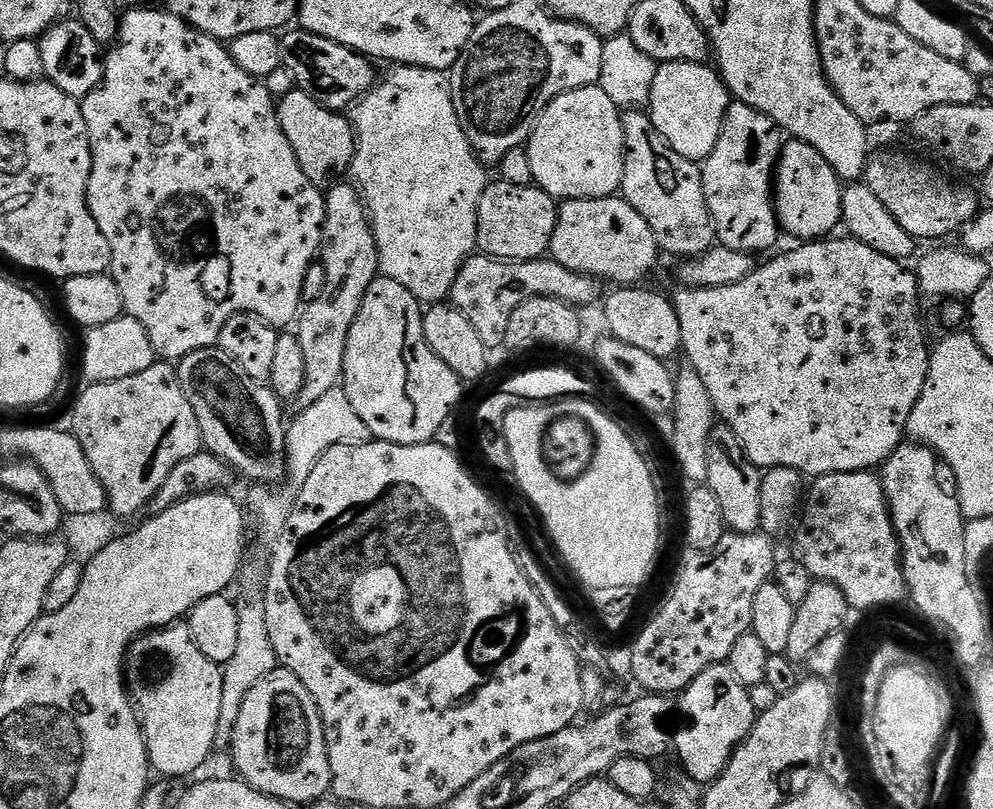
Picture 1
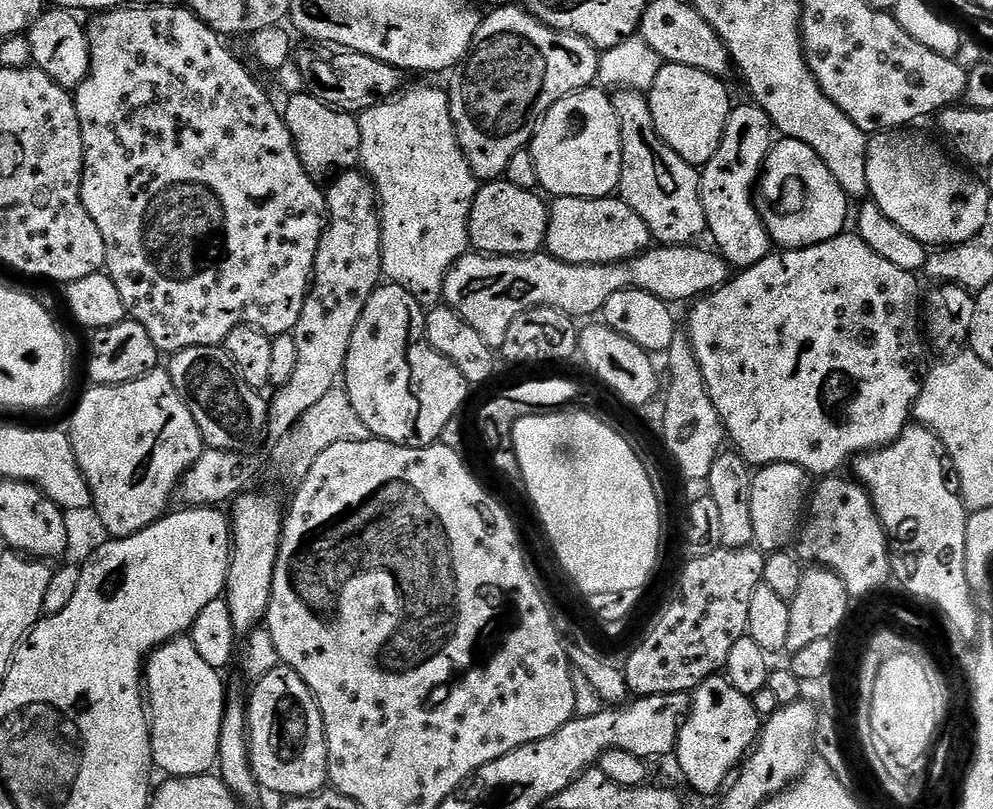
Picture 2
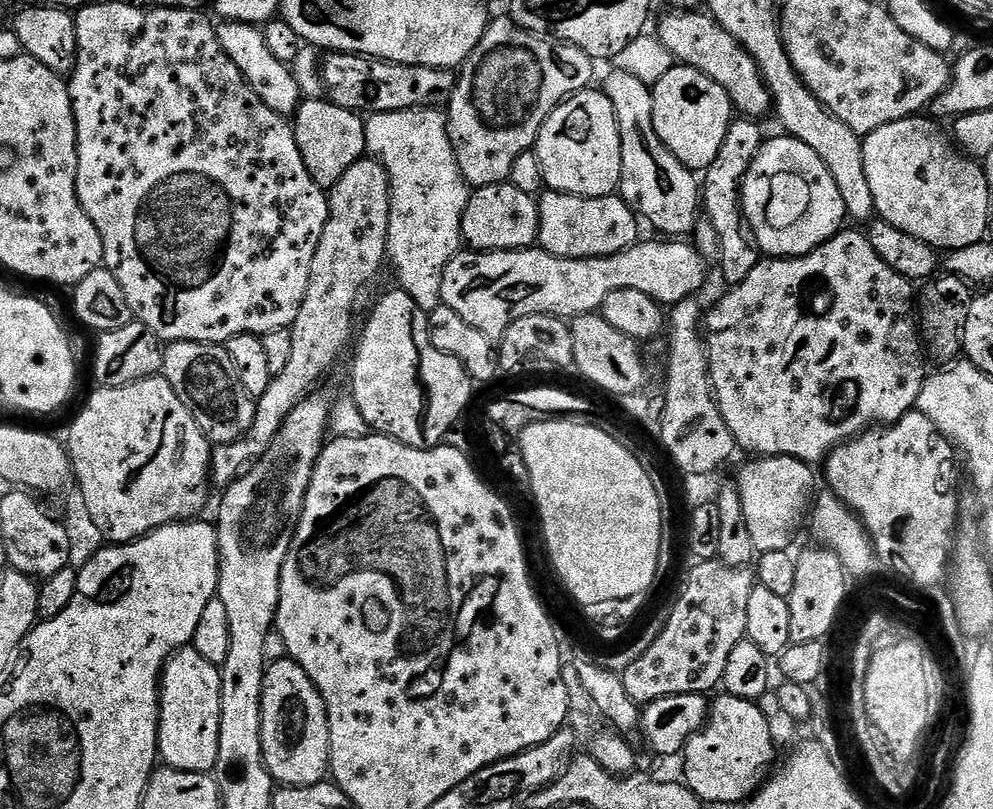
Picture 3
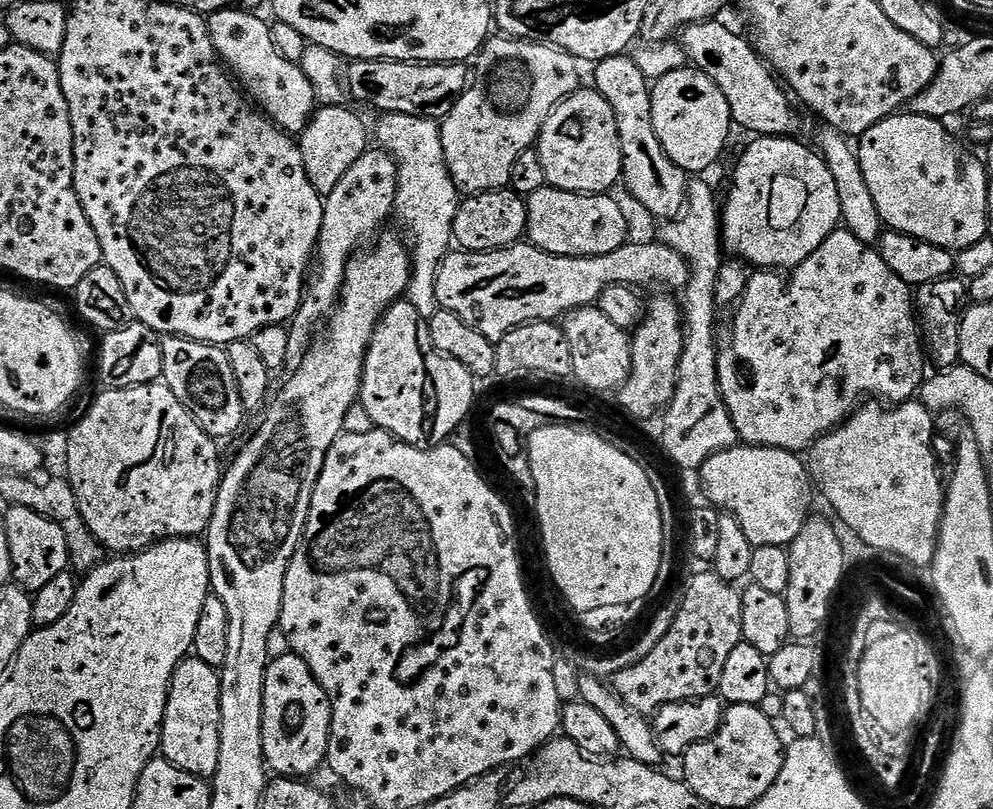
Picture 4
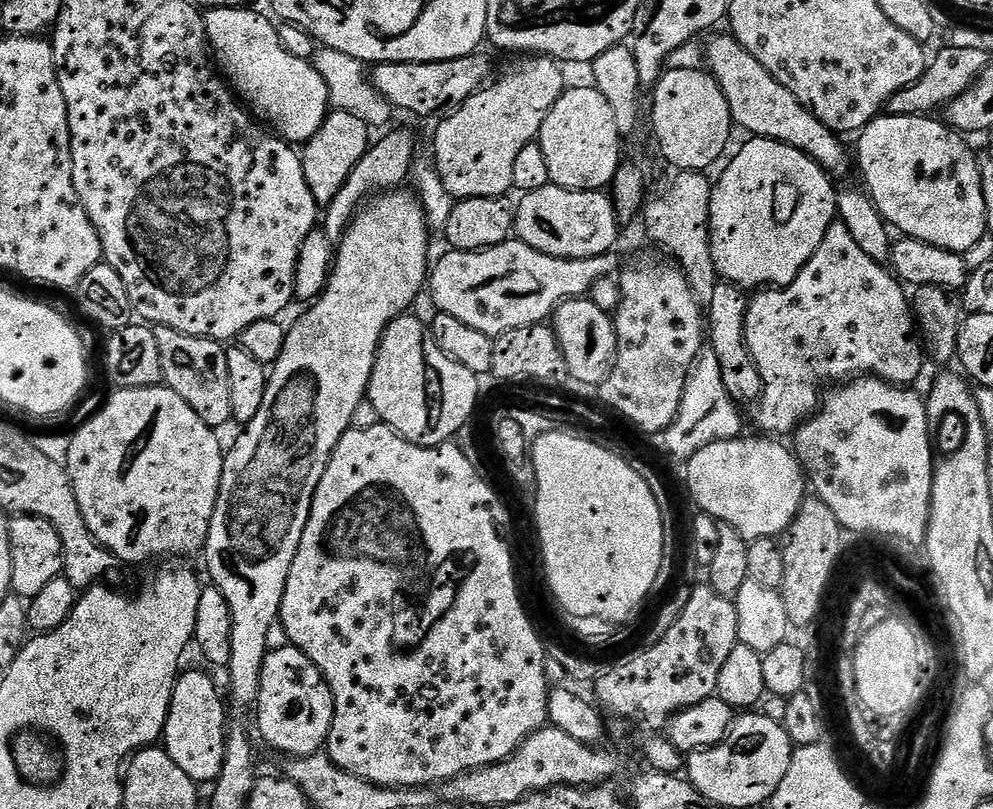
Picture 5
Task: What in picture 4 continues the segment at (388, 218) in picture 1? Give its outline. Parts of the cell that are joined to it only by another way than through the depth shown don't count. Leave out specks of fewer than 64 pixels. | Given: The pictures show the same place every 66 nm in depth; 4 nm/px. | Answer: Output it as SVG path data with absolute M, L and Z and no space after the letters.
M389 112L379 117L380 125L374 128L374 136L378 139L379 147L385 152L392 153L396 157L400 169L398 170L398 194L394 209L395 219L400 219L400 224L408 228L406 243L412 257L412 277L408 283L406 299L418 314L422 314L424 320L434 318L434 314L441 308L438 302L438 270L442 262L448 257L453 247L452 227L454 218L460 209L462 193L450 178L450 170L446 166L446 158L442 154L442 134L437 121L428 120L424 116L411 116L410 114L394 114Z

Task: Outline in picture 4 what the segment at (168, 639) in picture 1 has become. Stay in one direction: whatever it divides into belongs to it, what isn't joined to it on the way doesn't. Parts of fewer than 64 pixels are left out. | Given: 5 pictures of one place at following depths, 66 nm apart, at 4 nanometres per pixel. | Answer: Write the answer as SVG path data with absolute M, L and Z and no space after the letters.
M189 658L174 670L174 678L168 691L160 735L163 759L195 776L211 778L218 770L219 741L220 673L206 662Z

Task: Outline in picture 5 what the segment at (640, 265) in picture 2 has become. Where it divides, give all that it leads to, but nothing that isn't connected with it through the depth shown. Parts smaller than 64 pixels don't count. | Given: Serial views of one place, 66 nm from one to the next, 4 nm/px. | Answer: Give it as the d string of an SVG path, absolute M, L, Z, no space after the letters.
M515 238L506 239L498 246L481 252L448 250L445 253L445 256L437 264L435 261L430 268L430 291L437 312L451 314L453 318L466 322L466 326L482 330L482 334L493 338L501 336L511 328L545 323L563 300L587 297L598 278L611 276L617 271L615 255L612 254L585 260L563 260L550 254L542 254Z

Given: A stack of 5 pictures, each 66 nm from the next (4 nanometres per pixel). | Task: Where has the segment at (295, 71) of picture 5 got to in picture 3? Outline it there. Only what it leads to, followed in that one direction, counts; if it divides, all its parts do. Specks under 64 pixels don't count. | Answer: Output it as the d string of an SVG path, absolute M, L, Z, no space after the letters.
M229 20L216 28L216 37L222 50L226 50L226 54L234 62L234 66L242 70L254 94L258 94L258 98L262 98L262 102L266 102L266 106L270 106L270 110L274 110L279 116L291 117L302 103L300 87L291 67L278 62L278 58L270 54L269 47L264 41L263 31L255 24L239 24Z

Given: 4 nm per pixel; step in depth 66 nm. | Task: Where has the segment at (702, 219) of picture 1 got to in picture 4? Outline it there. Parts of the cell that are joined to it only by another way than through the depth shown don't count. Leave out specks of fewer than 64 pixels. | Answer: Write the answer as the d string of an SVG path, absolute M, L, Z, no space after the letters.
M628 54L601 60L595 68L595 91L600 92L606 102L610 102L610 110L614 110L614 118L618 122L618 138L624 155L623 187L628 187L629 194L650 215L657 216L660 222L679 216L688 199L690 176L677 164L670 162L666 150L662 150L662 142L658 142L658 134L654 134L652 84Z

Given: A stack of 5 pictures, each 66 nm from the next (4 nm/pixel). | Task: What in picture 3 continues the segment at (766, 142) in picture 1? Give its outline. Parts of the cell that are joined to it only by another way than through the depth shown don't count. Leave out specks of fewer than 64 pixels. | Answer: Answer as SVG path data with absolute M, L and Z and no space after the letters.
M752 118L733 119L732 125L726 130L726 142L722 142L722 150L718 150L718 158L714 158L714 162L702 176L702 212L718 234L718 265L720 264L720 272L724 275L725 285L728 286L741 284L750 274L750 270L754 270L754 266L758 266L762 259L761 253L746 231L740 210L740 185L744 183L746 170L762 143L760 128L756 124L759 123Z

